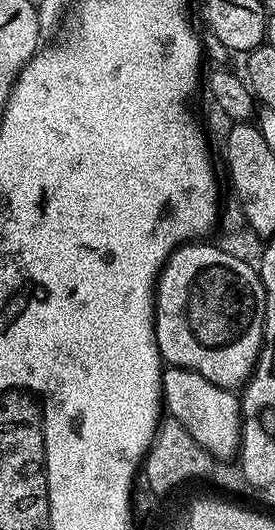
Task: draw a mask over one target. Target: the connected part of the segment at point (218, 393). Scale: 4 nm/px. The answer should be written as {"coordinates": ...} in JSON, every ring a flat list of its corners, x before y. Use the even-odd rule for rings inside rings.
{"coordinates":[[168,366,161,375,161,403,166,414,189,429,189,437,214,459,231,461,239,454,243,417,239,414,240,398,234,390,217,387,201,373,184,367]]}

